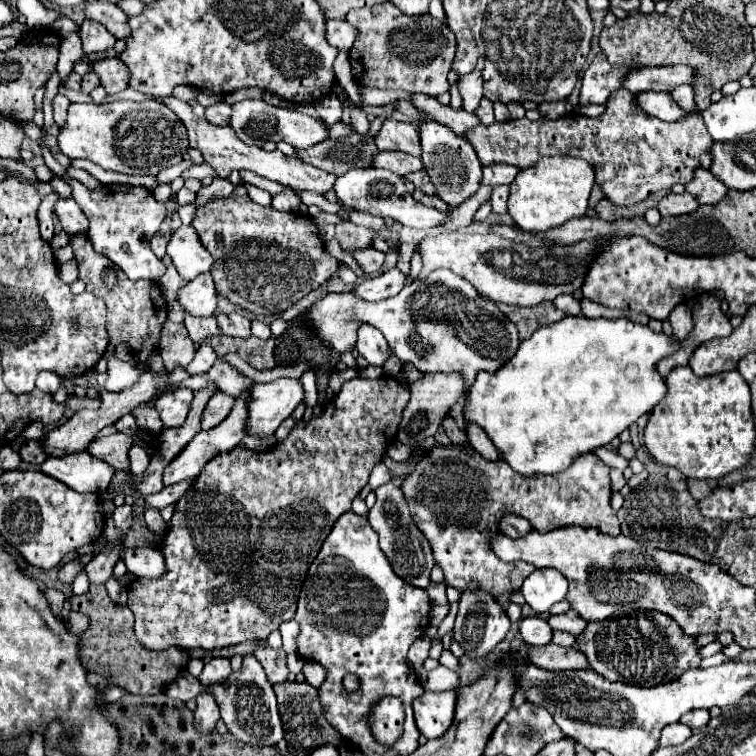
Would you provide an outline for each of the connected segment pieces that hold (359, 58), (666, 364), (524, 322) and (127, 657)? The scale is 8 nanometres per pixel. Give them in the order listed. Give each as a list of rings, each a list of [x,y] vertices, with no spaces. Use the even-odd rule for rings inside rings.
[[[389,1],[369,9],[353,9],[347,21],[357,29],[357,39],[349,49],[351,73],[357,83],[377,89],[425,93],[431,97],[449,91],[447,73],[457,51],[457,41],[445,23],[429,13],[409,17]]]
[[[703,293],[703,295],[695,297],[691,309],[693,309],[693,319],[695,319],[695,329],[691,331],[689,339],[685,339],[685,343],[681,343],[681,349],[677,353],[673,353],[657,363],[657,371],[663,377],[667,377],[673,367],[689,363],[691,353],[699,345],[703,345],[715,337],[729,337],[733,331],[729,317],[721,309],[721,299],[717,299],[713,293]]]
[[[495,303],[501,313],[513,321],[519,329],[519,339],[529,339],[533,335],[535,329],[539,329],[543,323],[551,323],[551,321],[557,321],[561,319],[561,313],[555,311],[553,307],[543,307],[539,305],[537,309],[525,309],[525,307],[513,307],[513,305],[505,305],[505,303]]]
[[[91,585],[87,593],[71,597],[73,611],[87,613],[91,619],[89,629],[81,635],[81,659],[87,669],[97,671],[107,677],[109,683],[127,689],[133,695],[157,695],[163,693],[163,687],[171,683],[183,667],[189,663],[189,655],[181,647],[169,647],[167,651],[149,651],[139,645],[139,639],[133,633],[133,613],[129,607],[115,603],[105,585]]]

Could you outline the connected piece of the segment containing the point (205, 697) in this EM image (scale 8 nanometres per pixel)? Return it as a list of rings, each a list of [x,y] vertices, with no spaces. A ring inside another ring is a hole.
[[[211,693],[197,695],[195,721],[197,721],[197,729],[201,733],[209,733],[215,729],[215,723],[219,721],[219,707],[217,707],[217,701]]]

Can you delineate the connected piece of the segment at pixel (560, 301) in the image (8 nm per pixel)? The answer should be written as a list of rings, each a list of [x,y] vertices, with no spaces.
[[[559,295],[555,301],[553,301],[553,307],[563,311],[565,315],[579,315],[581,313],[581,307],[579,307],[579,301],[573,299],[571,295]]]

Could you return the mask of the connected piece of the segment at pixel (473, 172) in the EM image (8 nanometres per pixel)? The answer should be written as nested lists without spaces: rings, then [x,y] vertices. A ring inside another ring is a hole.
[[[425,121],[419,127],[419,137],[421,137],[421,149],[423,149],[421,161],[425,165],[425,171],[431,177],[431,183],[437,187],[437,197],[443,199],[449,207],[461,205],[479,189],[479,181],[481,181],[481,163],[471,143],[455,135],[449,127],[437,121]]]

